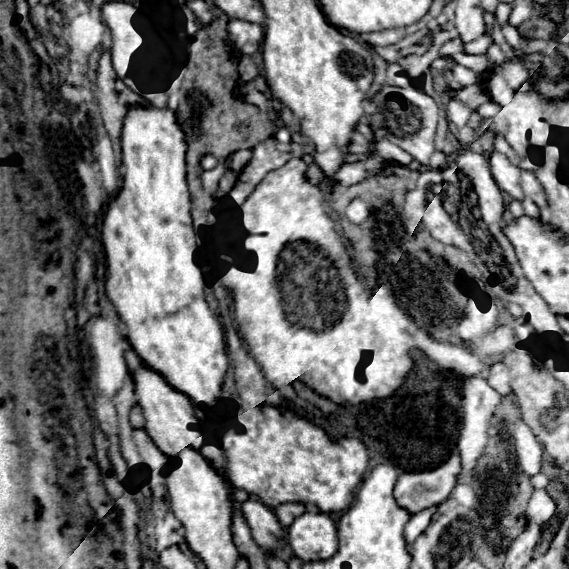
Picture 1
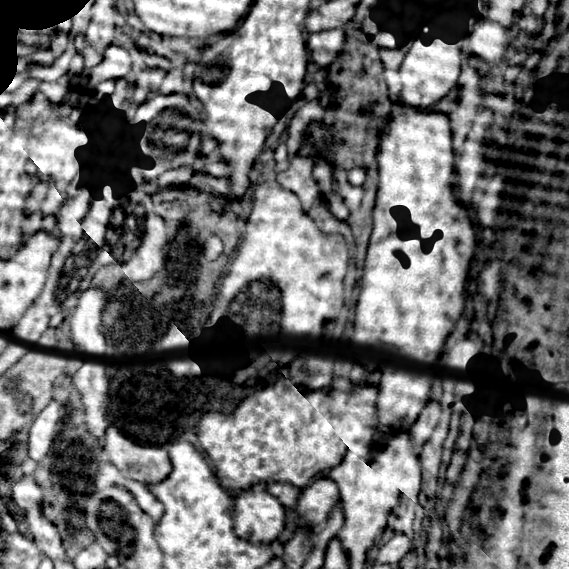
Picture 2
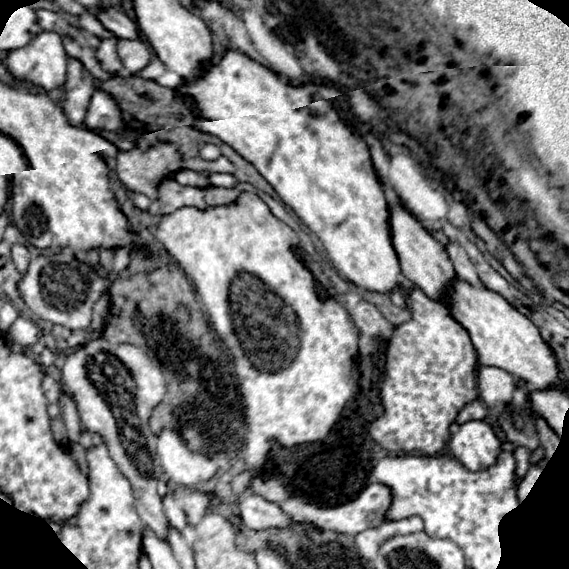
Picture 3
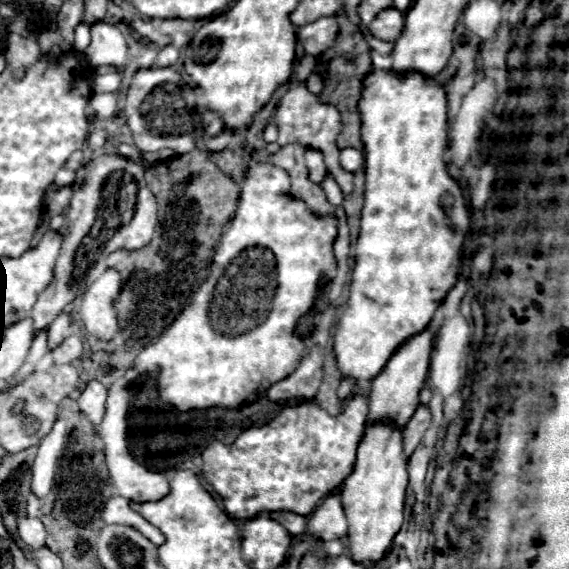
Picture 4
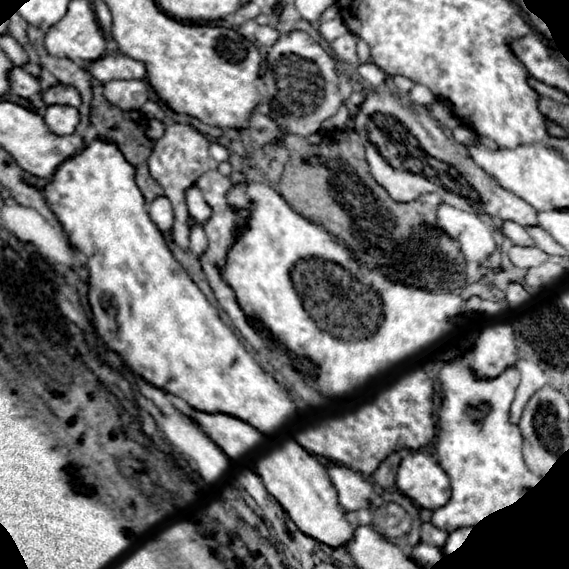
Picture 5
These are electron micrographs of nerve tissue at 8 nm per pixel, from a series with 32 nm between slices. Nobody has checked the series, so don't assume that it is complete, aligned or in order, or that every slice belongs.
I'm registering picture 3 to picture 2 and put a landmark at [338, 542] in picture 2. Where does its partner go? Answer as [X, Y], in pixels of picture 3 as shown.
[539, 396]

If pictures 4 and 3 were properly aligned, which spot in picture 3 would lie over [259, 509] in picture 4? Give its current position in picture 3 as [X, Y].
[447, 429]

